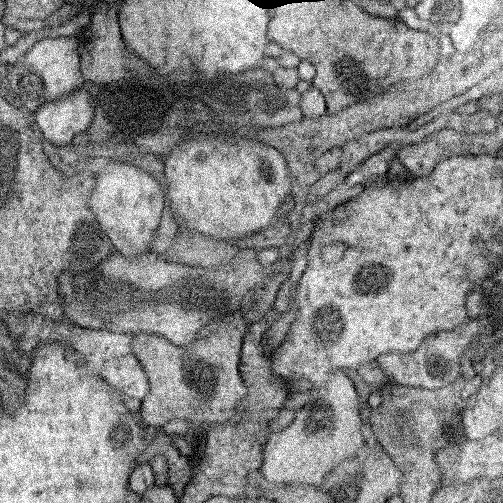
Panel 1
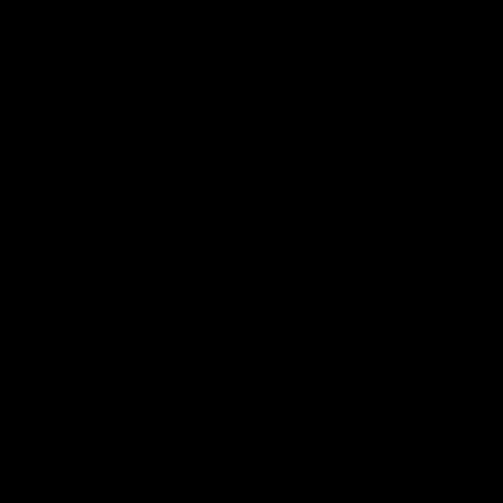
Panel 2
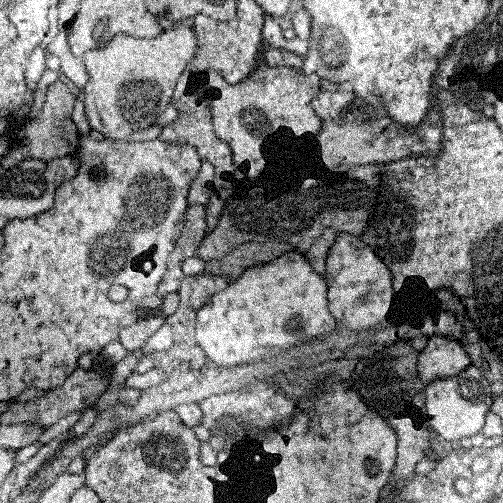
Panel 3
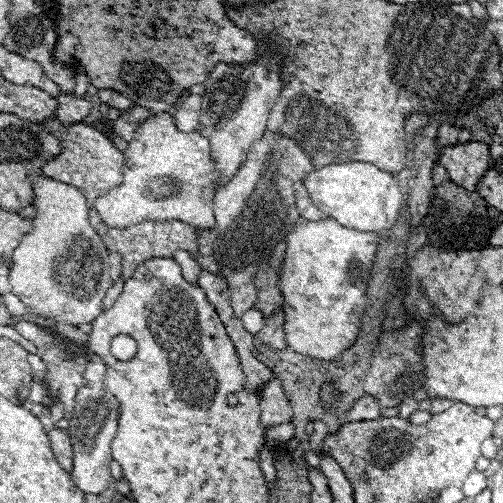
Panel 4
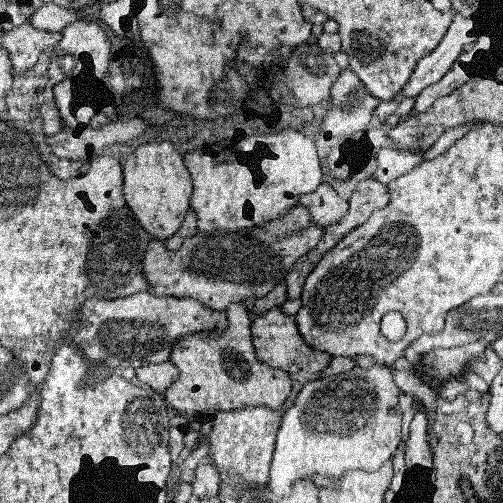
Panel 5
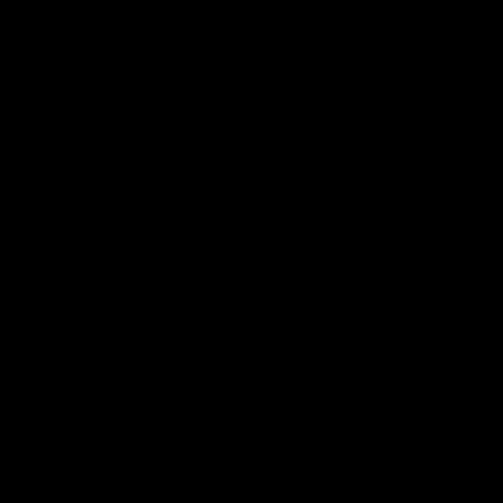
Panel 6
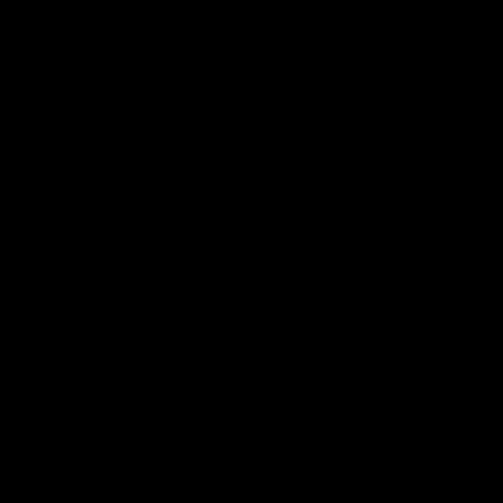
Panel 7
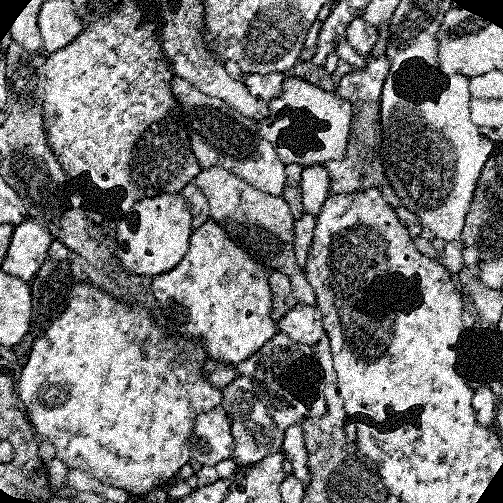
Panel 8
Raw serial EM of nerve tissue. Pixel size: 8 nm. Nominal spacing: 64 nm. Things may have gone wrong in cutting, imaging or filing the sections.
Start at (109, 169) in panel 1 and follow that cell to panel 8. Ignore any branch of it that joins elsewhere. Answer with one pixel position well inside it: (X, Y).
(153, 237)

